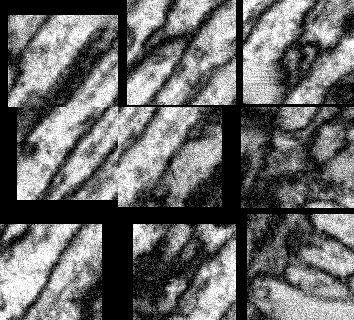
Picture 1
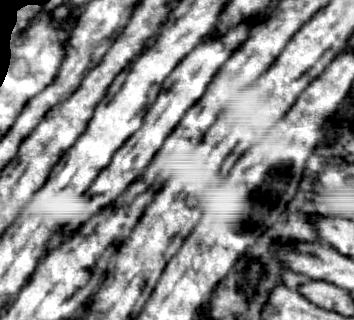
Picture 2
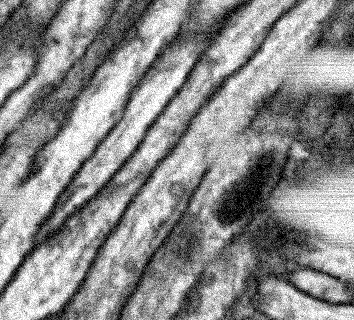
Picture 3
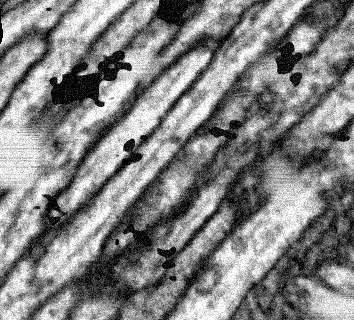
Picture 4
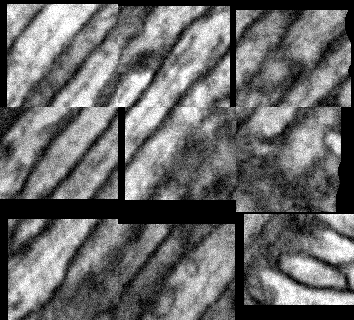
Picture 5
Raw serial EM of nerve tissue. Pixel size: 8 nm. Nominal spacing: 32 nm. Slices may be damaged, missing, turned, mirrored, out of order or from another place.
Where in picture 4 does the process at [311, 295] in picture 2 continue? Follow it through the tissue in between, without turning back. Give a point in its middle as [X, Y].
[337, 276]

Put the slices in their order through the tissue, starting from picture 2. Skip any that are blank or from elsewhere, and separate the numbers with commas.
2, 3, 1, 5, 4

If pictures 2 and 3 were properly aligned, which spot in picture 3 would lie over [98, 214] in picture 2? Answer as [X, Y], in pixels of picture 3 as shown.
[83, 206]

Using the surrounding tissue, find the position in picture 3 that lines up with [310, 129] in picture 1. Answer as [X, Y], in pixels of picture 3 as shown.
[326, 140]

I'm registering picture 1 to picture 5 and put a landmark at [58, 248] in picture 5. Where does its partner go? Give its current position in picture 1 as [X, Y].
[41, 252]

